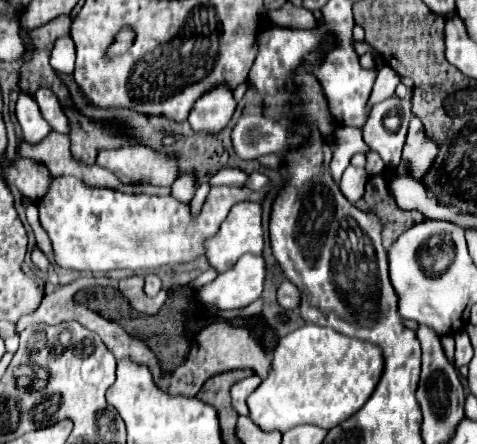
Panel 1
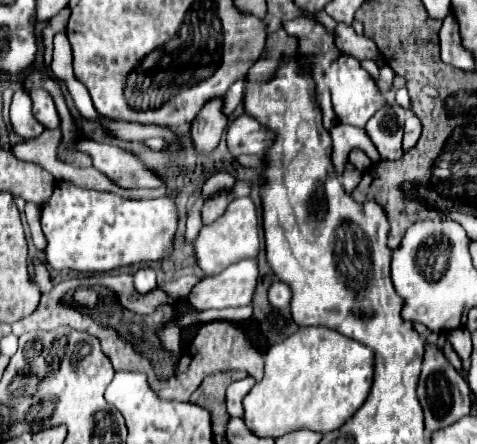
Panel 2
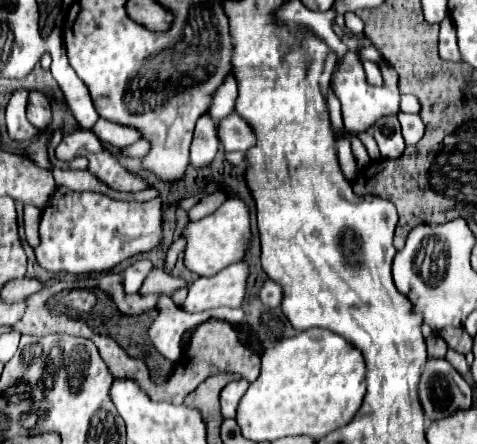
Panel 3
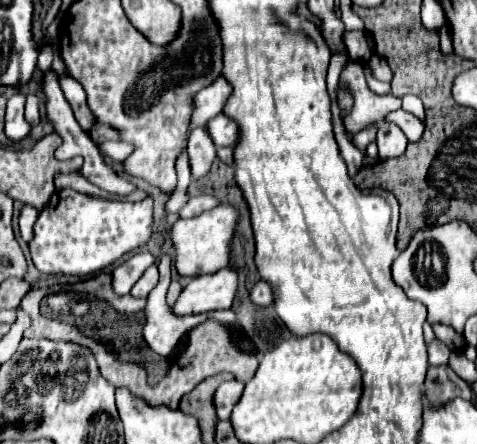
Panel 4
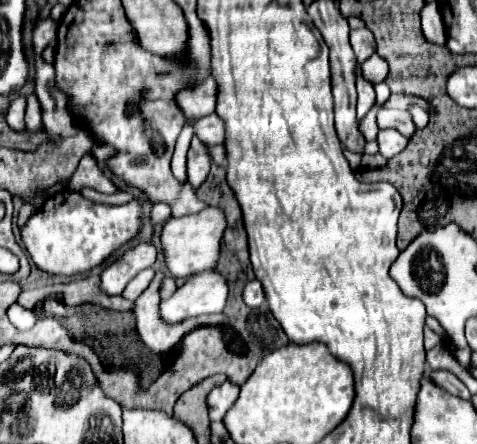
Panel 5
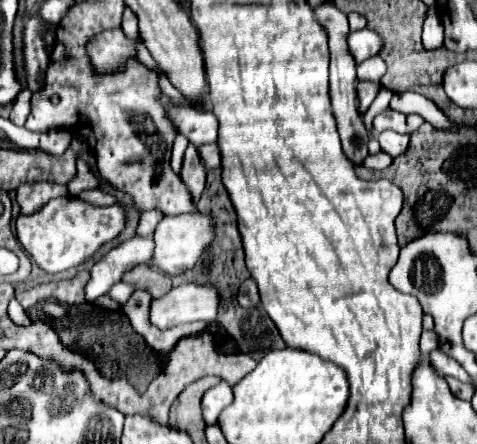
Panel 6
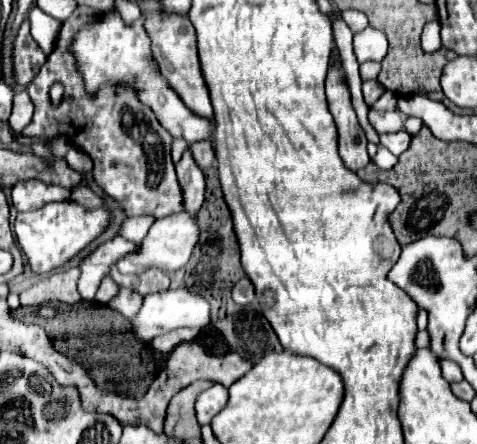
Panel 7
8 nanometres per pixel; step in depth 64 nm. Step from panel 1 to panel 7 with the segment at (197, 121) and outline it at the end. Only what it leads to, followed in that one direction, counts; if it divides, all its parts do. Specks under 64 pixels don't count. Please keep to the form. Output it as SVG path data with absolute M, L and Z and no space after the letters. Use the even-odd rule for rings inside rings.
M186 150L180 162L176 164L176 174L178 174L178 182L184 196L184 202L182 202L184 210L190 216L196 216L204 204L204 174L196 166L194 158L190 156L190 150Z

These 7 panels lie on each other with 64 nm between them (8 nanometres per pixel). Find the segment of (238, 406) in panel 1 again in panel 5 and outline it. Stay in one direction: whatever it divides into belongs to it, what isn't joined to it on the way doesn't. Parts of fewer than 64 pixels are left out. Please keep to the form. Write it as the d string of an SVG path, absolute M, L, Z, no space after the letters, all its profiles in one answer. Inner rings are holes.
M224 382L216 388L212 388L212 392L208 394L208 416L210 422L220 422L224 418L224 414L228 412L228 408L236 402L238 398L238 386Z

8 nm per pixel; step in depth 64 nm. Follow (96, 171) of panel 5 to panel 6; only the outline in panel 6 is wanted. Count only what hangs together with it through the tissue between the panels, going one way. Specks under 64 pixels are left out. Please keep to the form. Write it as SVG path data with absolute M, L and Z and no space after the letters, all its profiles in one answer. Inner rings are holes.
M78 162L78 174L76 174L76 178L68 184L68 192L70 192L72 196L78 196L82 190L98 188L98 184L100 184L100 180L98 180L98 176L92 172L92 168L90 168L88 164L84 164L84 162Z

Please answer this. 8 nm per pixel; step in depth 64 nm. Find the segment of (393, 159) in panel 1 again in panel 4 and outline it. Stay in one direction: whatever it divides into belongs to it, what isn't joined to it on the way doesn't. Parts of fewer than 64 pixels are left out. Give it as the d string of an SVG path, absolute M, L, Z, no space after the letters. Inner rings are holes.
M380 122L380 124L378 124L376 144L378 144L380 160L388 160L388 158L402 156L404 150L406 150L408 140L406 140L406 136L400 132L400 128L396 128L396 124Z

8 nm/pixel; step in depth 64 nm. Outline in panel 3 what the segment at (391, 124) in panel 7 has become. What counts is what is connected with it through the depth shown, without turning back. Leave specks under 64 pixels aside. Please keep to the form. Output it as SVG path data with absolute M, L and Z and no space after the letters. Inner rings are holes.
M398 112L398 120L400 120L400 126L402 126L402 134L412 142L416 142L416 136L420 132L420 138L422 138L422 118L418 114L406 114L406 112Z

